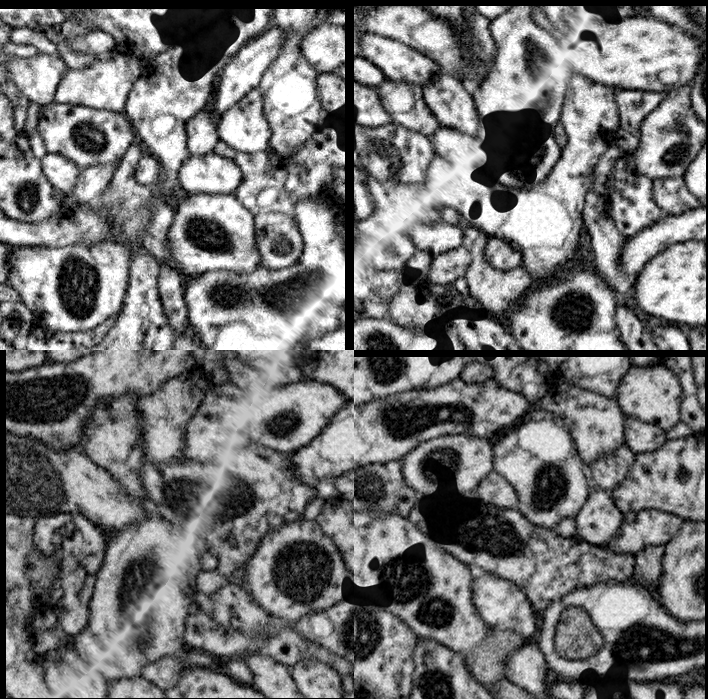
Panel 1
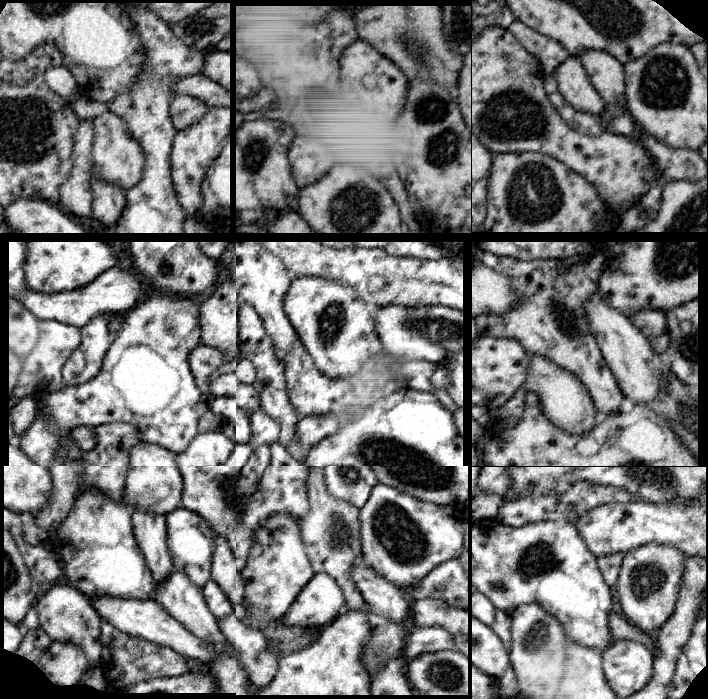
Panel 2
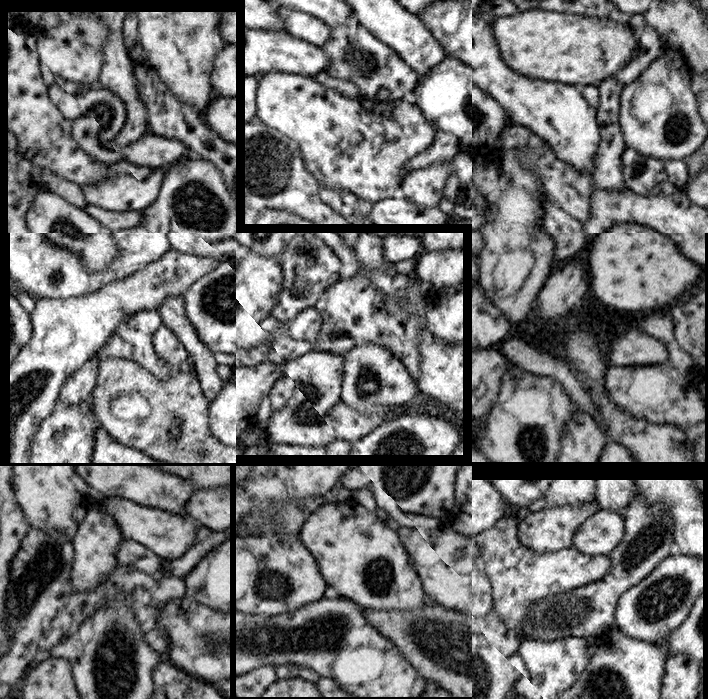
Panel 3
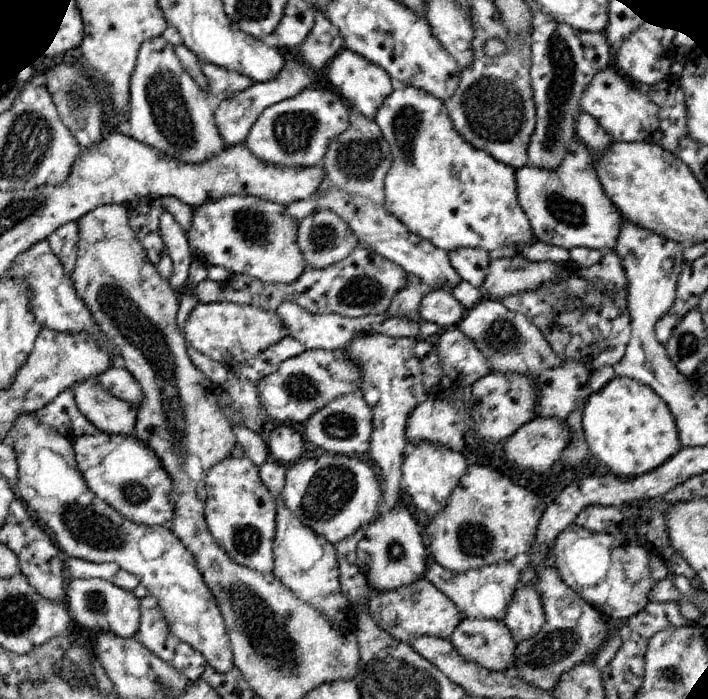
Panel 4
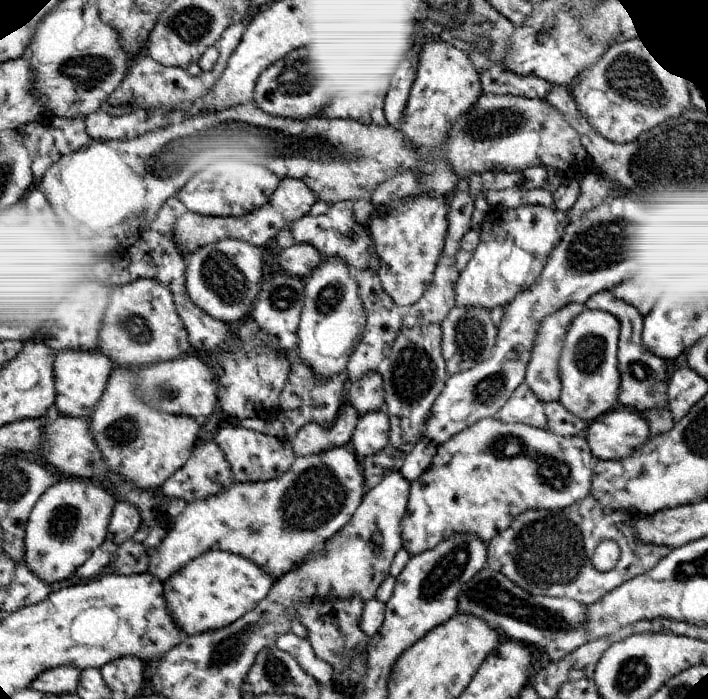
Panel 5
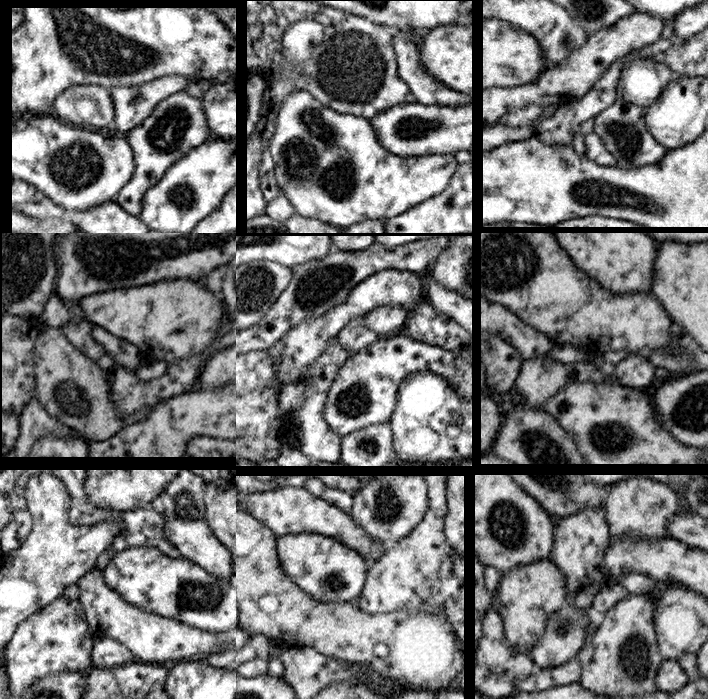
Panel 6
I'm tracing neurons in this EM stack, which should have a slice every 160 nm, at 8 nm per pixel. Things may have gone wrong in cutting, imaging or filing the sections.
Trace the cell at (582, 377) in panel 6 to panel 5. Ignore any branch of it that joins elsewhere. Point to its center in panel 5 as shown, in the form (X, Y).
(206, 471)

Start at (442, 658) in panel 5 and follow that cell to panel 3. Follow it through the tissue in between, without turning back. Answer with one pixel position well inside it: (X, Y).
(581, 51)

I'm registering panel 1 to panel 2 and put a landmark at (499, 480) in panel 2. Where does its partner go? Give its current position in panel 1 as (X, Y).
(147, 329)

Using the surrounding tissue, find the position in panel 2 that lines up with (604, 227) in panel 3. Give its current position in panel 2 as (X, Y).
(83, 319)

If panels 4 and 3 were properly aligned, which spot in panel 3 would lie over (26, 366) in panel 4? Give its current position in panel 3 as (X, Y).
(83, 541)

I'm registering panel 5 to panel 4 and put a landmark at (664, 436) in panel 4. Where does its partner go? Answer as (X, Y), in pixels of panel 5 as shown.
(180, 620)

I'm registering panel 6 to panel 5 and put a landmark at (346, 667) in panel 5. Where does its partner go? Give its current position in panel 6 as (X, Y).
(582, 112)

